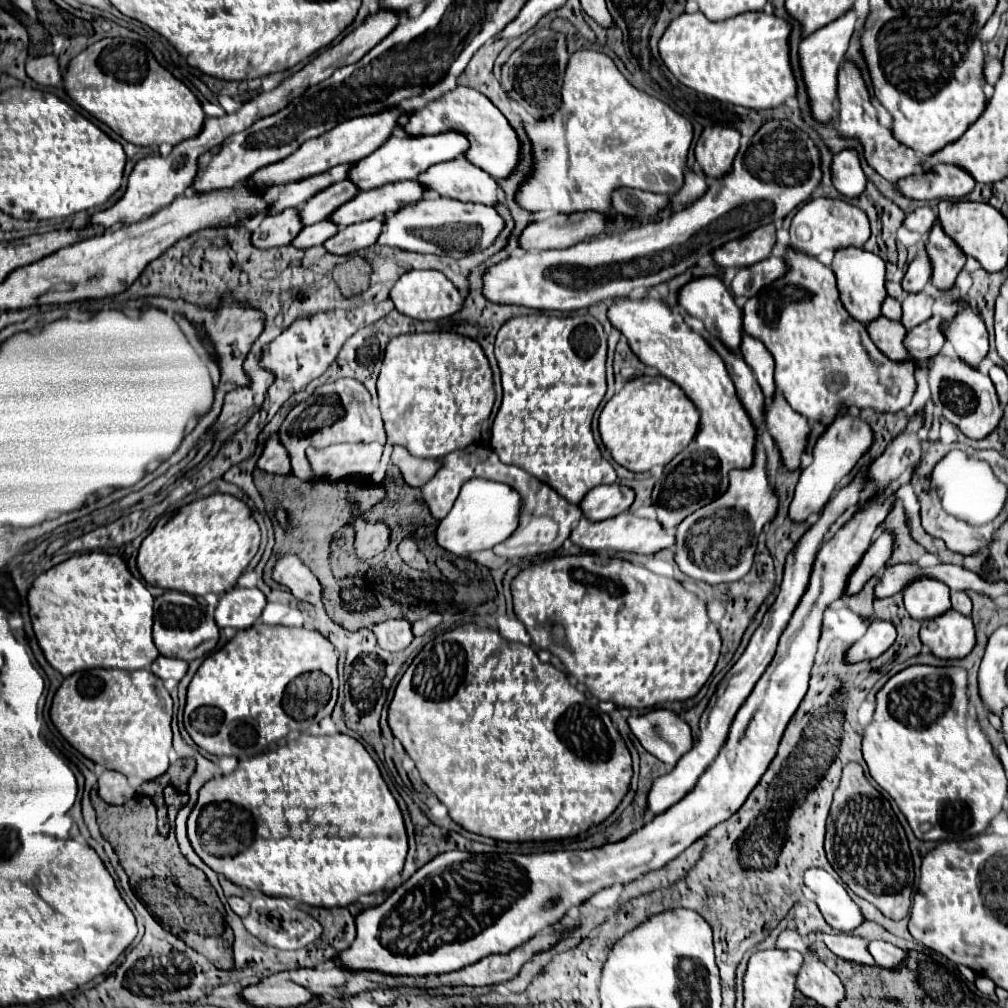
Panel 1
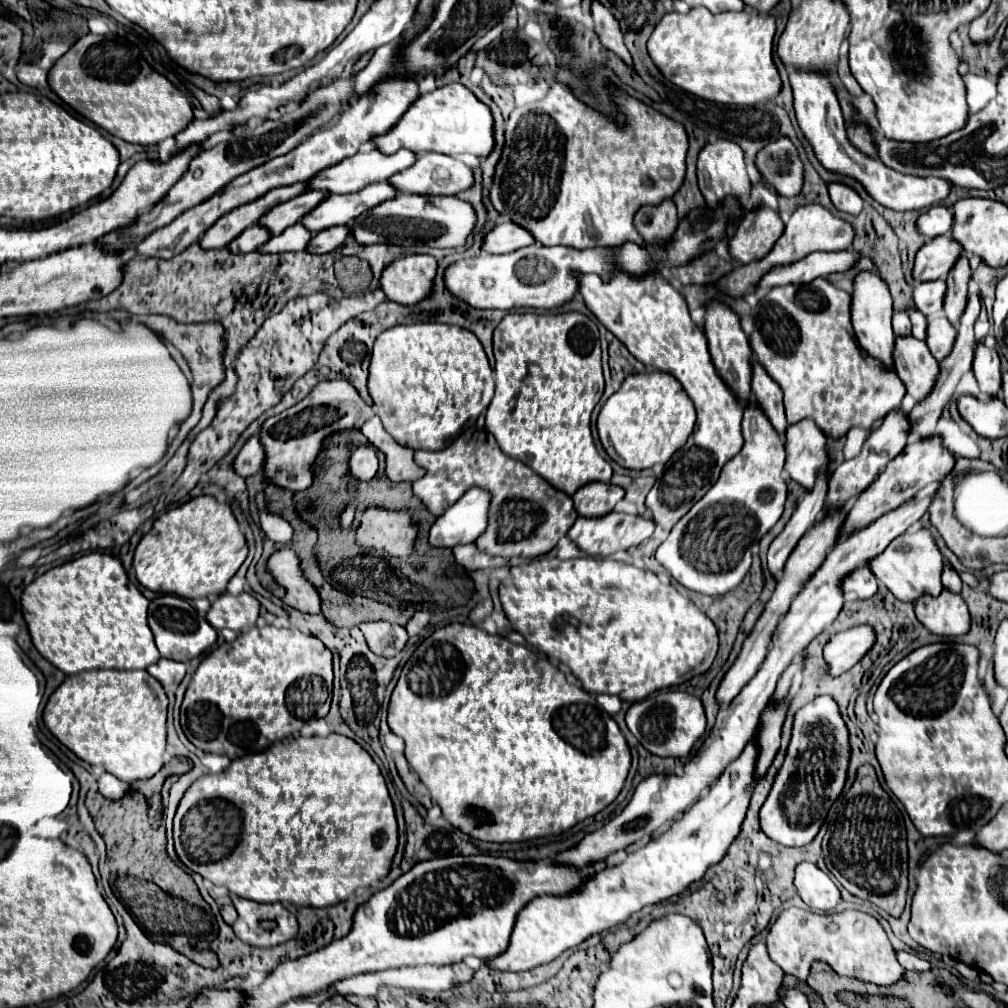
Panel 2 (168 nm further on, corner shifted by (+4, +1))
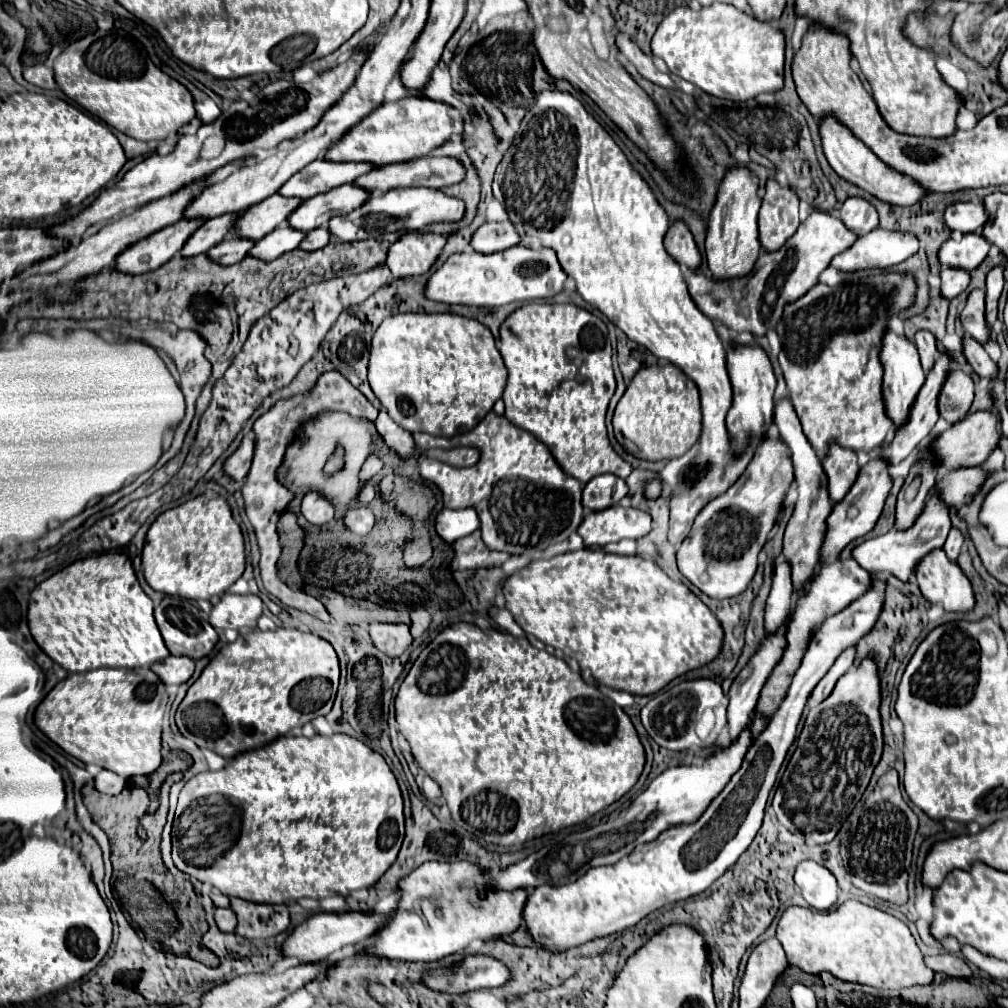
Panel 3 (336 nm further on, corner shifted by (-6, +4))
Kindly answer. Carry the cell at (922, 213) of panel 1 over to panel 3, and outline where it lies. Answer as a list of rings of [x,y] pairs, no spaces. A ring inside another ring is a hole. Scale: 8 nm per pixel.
[[[955,202],[945,212],[945,222],[953,232],[981,232],[989,214],[983,204],[973,202]]]

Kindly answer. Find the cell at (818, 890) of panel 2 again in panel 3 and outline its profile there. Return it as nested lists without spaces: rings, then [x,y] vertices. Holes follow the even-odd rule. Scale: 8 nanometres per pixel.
[[[805,860],[795,870],[795,884],[801,888],[801,896],[815,910],[829,910],[839,896],[835,876],[813,860]]]

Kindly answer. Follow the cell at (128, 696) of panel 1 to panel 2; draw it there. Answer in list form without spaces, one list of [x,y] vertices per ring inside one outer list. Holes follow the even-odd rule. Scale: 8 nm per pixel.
[[[81,671],[69,675],[49,697],[43,721],[79,759],[109,771],[99,777],[99,793],[105,799],[123,799],[129,783],[149,779],[163,767],[167,695],[147,671]]]

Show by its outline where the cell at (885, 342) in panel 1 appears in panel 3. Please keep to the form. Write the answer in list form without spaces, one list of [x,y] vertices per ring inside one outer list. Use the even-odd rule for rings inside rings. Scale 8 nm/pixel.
[[[953,370],[939,394],[939,414],[951,426],[957,424],[973,404],[973,380],[963,370]]]

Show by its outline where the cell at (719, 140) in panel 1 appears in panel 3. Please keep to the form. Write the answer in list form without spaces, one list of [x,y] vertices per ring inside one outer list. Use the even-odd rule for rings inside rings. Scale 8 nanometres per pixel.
[[[731,168],[719,186],[705,240],[705,258],[713,280],[733,280],[751,274],[755,260],[761,254],[761,242],[757,232],[757,212],[761,206],[761,198],[757,194],[757,188],[759,180],[747,168]]]

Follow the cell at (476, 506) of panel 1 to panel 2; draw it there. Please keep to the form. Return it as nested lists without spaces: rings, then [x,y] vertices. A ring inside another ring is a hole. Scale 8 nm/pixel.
[[[473,487],[455,505],[451,505],[431,527],[429,545],[457,547],[475,543],[487,529],[489,491]]]

